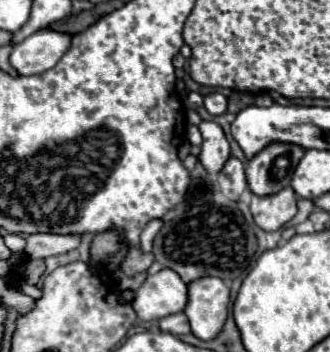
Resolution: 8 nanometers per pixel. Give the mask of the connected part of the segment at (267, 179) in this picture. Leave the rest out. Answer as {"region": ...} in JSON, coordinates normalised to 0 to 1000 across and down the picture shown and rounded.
{"region":[[[812,409],[745,472],[752,534],[782,557],[806,557],[879,528],[879,506],[921,432],[927,426],[903,409]]]}

